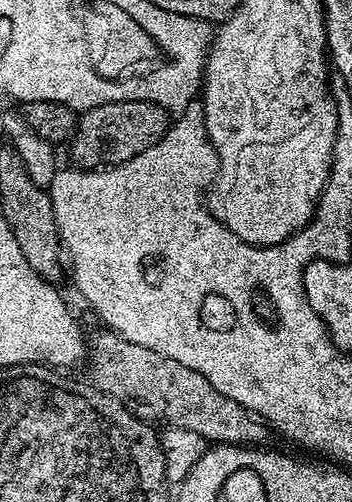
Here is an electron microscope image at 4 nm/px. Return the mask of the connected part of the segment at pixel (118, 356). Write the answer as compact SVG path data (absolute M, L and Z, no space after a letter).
M101 328L94 338L88 339L87 366L88 362L88 381L119 400L142 422L161 428L187 428L187 432L196 432L209 444L257 448L268 443L265 441L271 435L270 427L243 408L243 404L231 400L231 396L223 396L219 388L199 376L199 372L179 364L179 360L131 344L131 340L123 340L114 330Z

